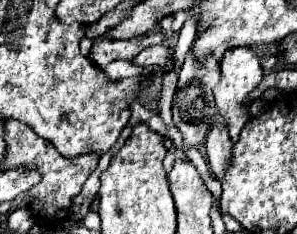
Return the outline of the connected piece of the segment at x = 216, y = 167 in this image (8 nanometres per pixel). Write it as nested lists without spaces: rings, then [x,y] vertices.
[[[218,120],[206,138],[208,166],[218,182],[224,180],[224,176],[232,164],[232,148],[234,148],[234,144],[230,142],[230,136],[226,134],[226,126],[222,126],[222,120]]]

